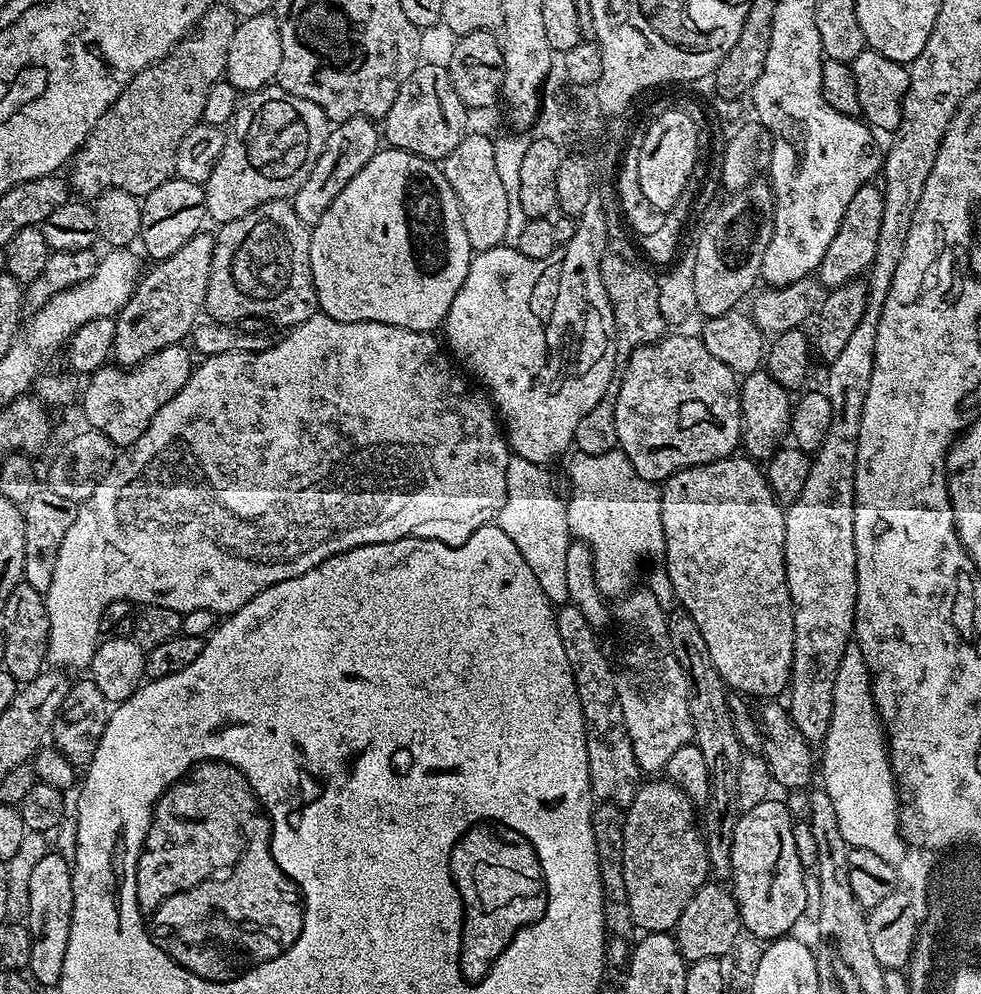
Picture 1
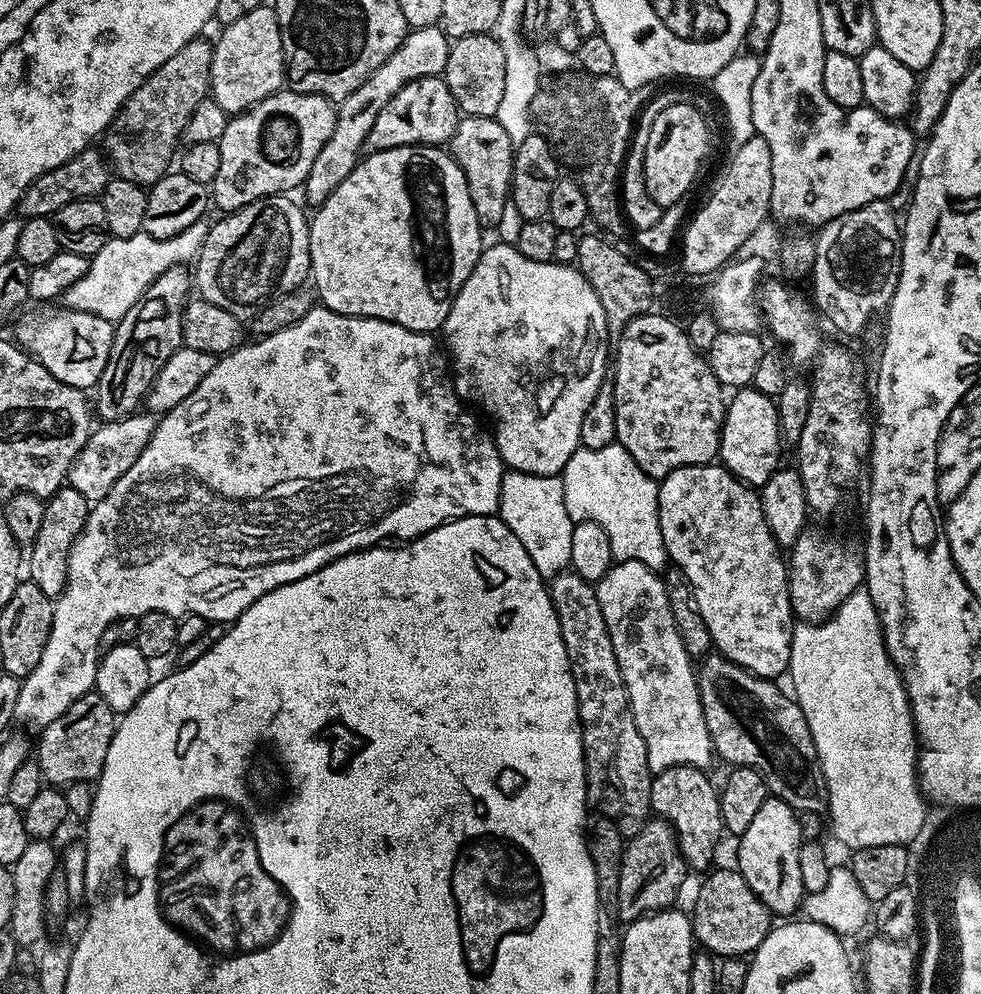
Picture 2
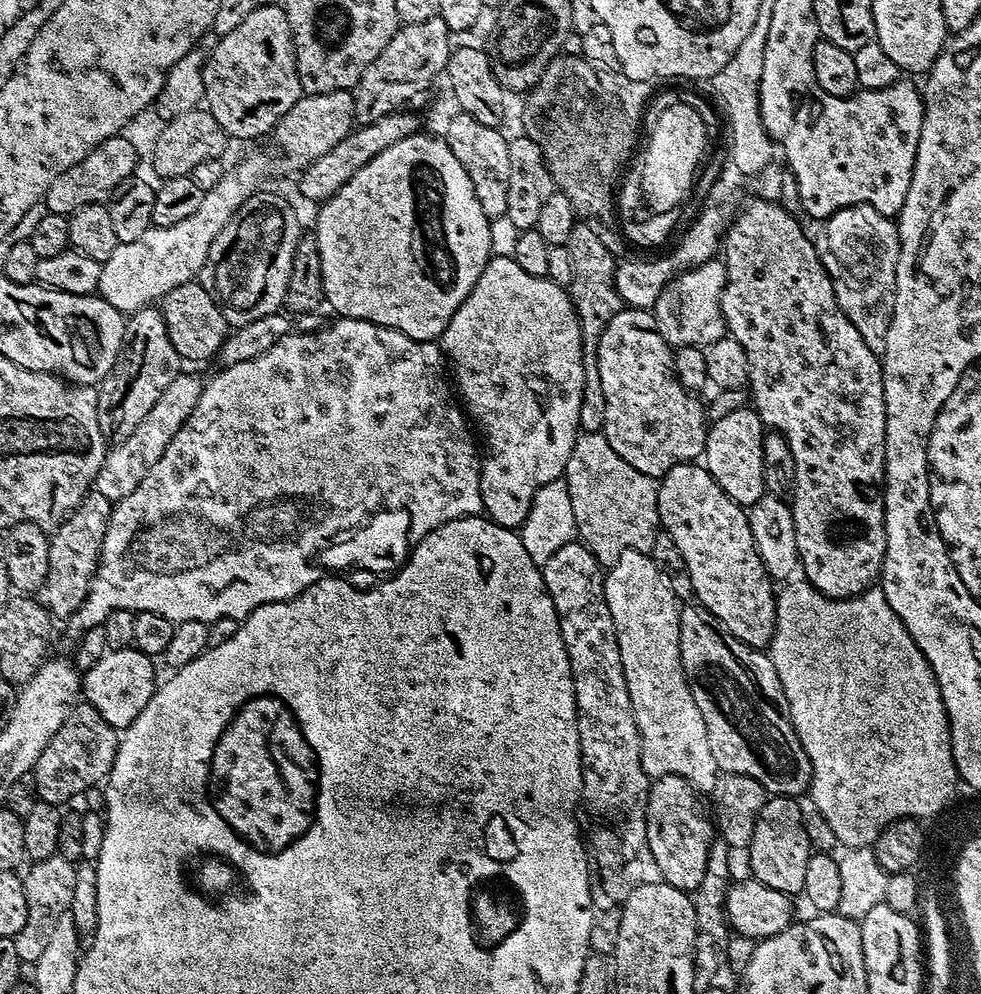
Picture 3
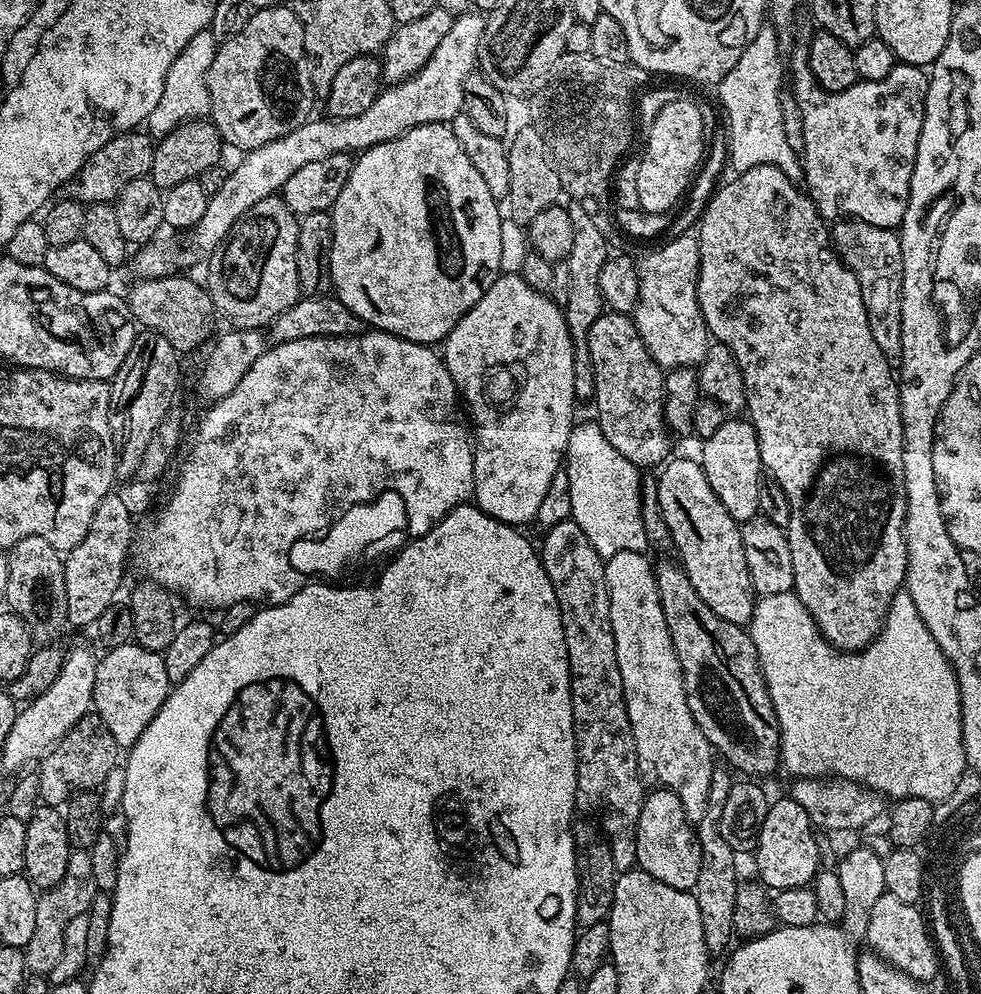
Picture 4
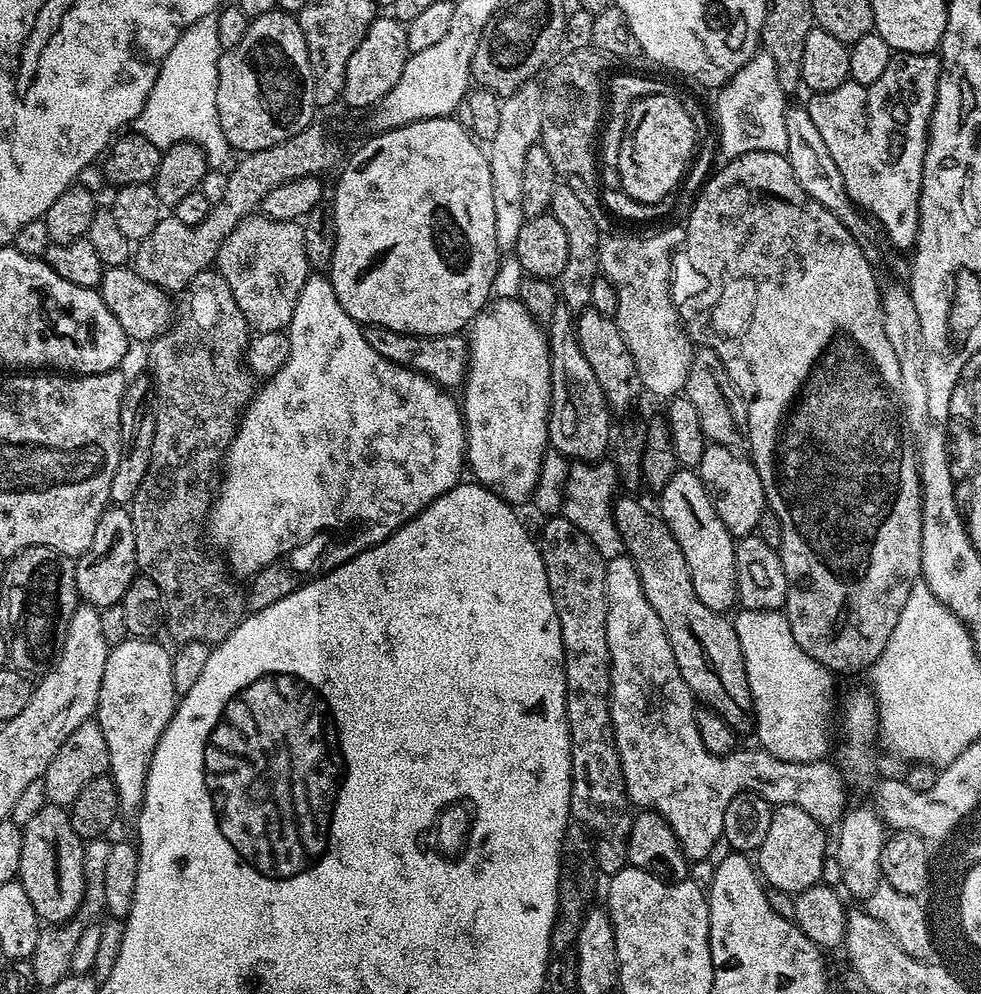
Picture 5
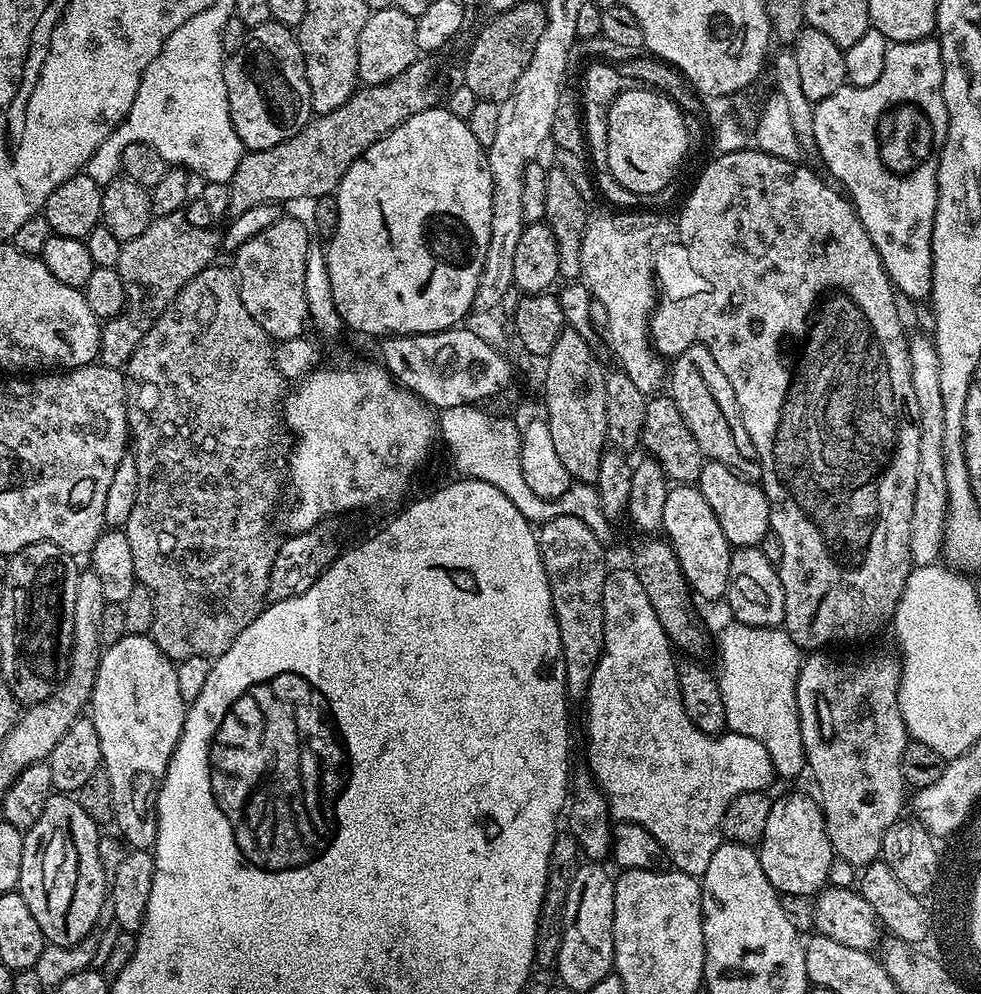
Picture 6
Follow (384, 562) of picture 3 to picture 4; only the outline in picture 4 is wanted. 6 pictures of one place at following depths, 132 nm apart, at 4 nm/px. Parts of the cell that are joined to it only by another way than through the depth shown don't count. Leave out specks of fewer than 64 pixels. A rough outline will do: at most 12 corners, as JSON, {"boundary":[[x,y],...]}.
{"boundary":[[384,490],[323,534],[294,542],[306,578],[336,578],[376,542],[407,531],[406,502]]}

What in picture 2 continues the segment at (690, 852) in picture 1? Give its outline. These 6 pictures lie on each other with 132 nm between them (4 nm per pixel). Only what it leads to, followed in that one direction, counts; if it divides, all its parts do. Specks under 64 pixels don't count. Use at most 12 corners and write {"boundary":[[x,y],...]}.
{"boundary":[[645,820],[625,843],[618,918],[673,907],[690,869],[676,831]]}

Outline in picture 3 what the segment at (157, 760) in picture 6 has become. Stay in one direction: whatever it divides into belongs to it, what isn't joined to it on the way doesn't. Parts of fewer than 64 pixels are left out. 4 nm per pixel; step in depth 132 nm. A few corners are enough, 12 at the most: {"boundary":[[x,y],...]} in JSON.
{"boundary":[[114,648],[82,676],[87,703],[123,730],[158,687],[153,657]]}

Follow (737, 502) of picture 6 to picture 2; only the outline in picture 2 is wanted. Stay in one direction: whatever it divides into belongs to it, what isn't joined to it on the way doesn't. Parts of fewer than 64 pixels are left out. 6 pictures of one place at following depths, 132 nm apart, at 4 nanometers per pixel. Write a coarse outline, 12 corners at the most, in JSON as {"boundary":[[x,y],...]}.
{"boundary":[[737,388],[718,460],[757,490],[781,467],[777,401]]}

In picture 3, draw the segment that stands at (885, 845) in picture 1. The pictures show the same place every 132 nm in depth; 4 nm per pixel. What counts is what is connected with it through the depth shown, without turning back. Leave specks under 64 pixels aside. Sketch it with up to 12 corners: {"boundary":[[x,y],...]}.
{"boundary":[[879,586],[777,591],[770,655],[837,845],[956,796]]}

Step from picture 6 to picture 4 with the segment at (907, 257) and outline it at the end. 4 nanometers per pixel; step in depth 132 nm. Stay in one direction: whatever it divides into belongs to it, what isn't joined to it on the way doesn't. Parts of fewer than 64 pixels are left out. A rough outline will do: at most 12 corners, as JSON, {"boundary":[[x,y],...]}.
{"boundary":[[807,47],[790,91],[825,221],[899,229],[929,73],[825,92]]}

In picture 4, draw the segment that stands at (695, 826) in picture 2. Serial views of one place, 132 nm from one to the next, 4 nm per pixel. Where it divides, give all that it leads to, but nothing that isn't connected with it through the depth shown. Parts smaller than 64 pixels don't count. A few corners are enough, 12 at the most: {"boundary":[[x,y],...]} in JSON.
{"boundary":[[653,787],[636,823],[639,871],[692,892],[702,854],[678,794]]}

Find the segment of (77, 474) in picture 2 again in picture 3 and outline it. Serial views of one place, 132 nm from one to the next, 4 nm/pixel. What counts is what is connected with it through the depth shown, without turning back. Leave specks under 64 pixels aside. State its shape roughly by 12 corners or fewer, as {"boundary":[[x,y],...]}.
{"boundary":[[176,376],[134,434],[105,451],[95,491],[134,494],[205,386]]}

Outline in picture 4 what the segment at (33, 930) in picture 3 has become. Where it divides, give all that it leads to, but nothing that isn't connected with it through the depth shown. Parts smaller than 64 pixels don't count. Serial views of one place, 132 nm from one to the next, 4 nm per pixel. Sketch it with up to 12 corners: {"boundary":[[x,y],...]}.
{"boundary":[[74,850],[58,886],[36,898],[29,973],[62,957],[66,926],[96,897],[88,850]]}

